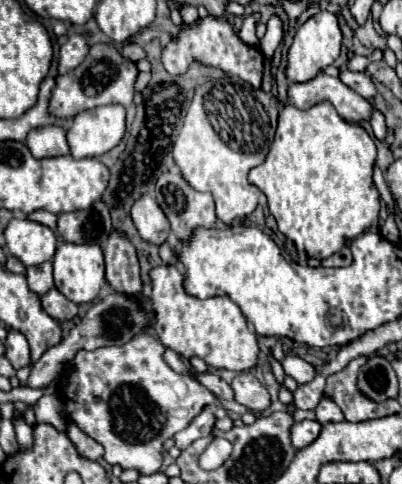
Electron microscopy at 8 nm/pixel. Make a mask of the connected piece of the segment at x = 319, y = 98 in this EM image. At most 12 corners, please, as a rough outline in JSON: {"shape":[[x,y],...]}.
{"shape":[[320,72],[292,84],[288,102],[308,110],[330,102],[342,120],[372,118],[372,104]]}

